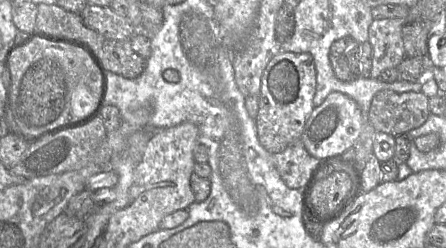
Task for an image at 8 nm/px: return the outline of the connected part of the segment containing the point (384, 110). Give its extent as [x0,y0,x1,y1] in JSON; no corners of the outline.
[367,90,430,135]

